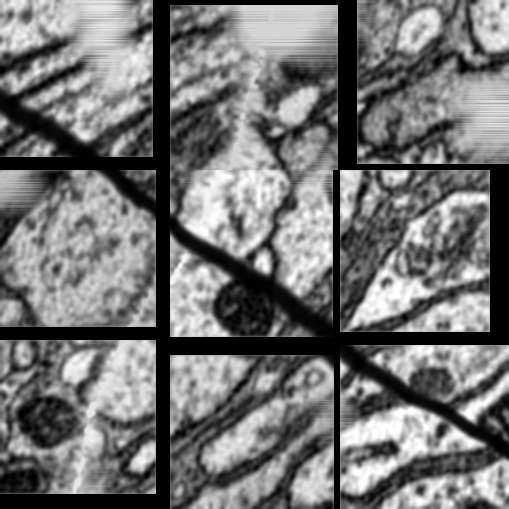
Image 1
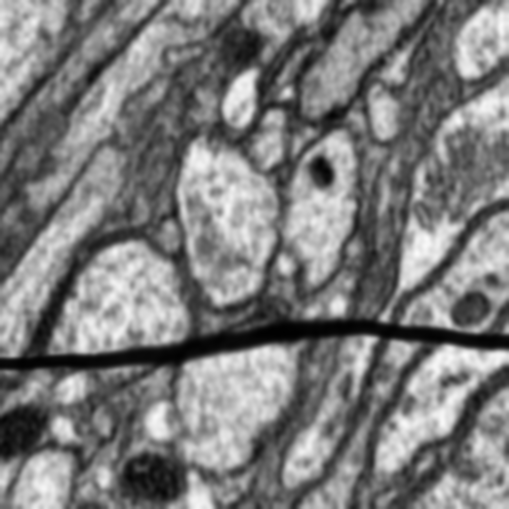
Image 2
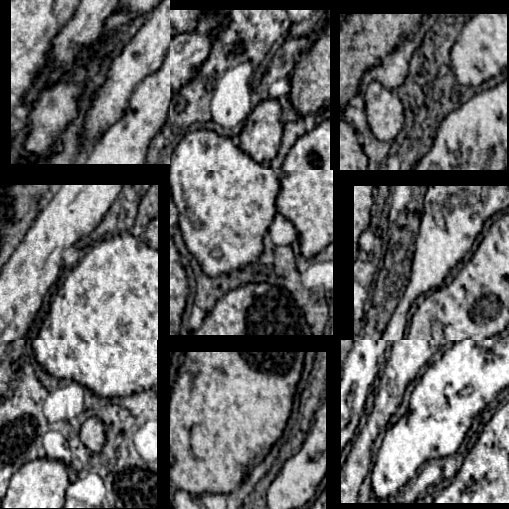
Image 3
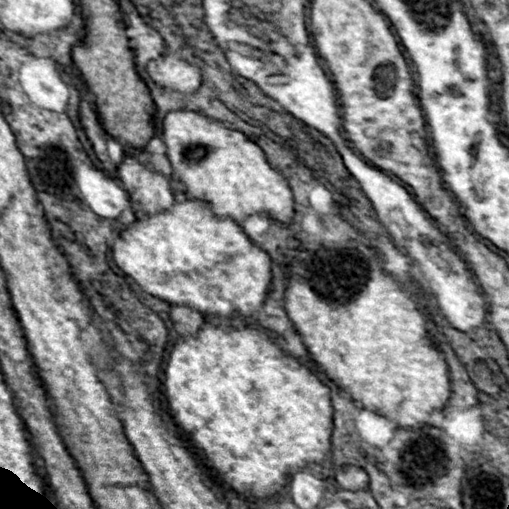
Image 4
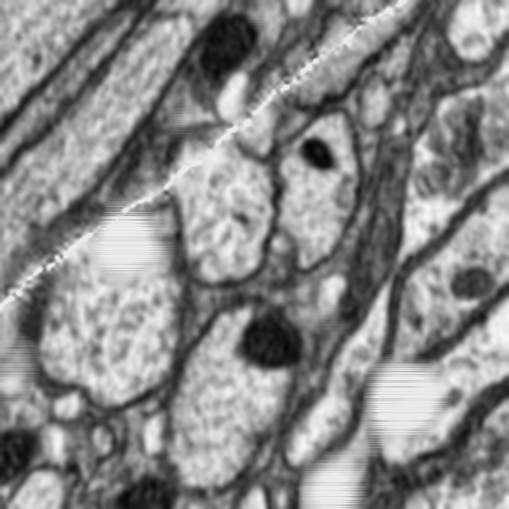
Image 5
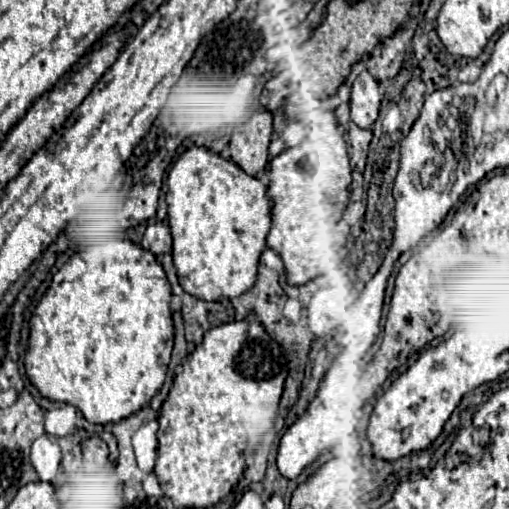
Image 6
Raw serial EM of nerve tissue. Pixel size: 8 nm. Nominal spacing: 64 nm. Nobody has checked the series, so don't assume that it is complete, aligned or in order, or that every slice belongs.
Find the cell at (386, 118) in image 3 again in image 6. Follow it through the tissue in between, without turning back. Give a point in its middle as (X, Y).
(366, 100)

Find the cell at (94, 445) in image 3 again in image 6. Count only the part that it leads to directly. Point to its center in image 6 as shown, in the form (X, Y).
(95, 453)

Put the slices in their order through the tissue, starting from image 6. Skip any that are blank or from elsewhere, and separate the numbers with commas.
6, 5, 1, 4, 2, 3

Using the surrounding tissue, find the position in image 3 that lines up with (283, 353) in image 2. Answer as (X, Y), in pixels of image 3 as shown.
(269, 387)

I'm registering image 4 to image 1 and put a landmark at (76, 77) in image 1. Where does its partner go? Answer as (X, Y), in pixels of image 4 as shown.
(54, 388)

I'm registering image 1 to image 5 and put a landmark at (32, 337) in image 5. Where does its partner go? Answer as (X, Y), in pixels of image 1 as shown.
(1, 227)

